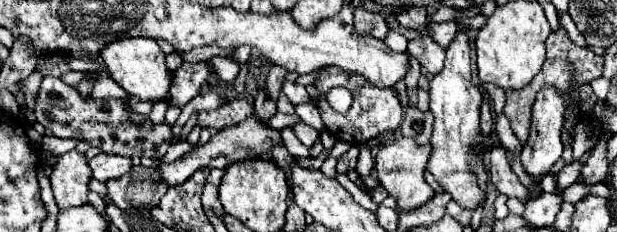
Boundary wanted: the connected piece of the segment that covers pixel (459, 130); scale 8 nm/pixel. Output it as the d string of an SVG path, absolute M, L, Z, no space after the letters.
M460 28L458 30L458 36L450 42L448 46L448 52L446 52L446 62L444 62L444 68L440 74L434 76L434 80L430 82L430 112L434 114L434 132L432 132L432 154L430 154L430 160L428 160L428 172L434 174L436 182L452 194L452 198L462 204L464 208L468 210L476 210L480 202L486 200L486 194L478 188L476 184L476 178L474 174L470 174L470 166L468 166L468 152L470 148L474 148L476 144L484 144L486 148L492 144L490 138L484 138L478 134L478 124L480 124L480 104L482 104L484 96L482 92L472 84L472 78L470 78L470 36L468 36L468 30L466 28Z

